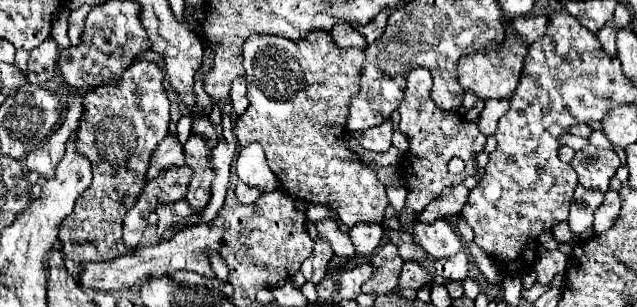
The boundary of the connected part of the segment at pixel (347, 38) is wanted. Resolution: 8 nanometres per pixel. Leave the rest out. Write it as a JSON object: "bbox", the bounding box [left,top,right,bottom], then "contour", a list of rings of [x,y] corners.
{"bbox":[330,23,366,49],"contour":[[[338,23],[330,33],[334,35],[334,41],[340,47],[354,47],[354,45],[358,45],[362,49],[366,47],[366,41],[362,39],[362,35],[358,35],[358,31],[352,29],[348,23]]]}

